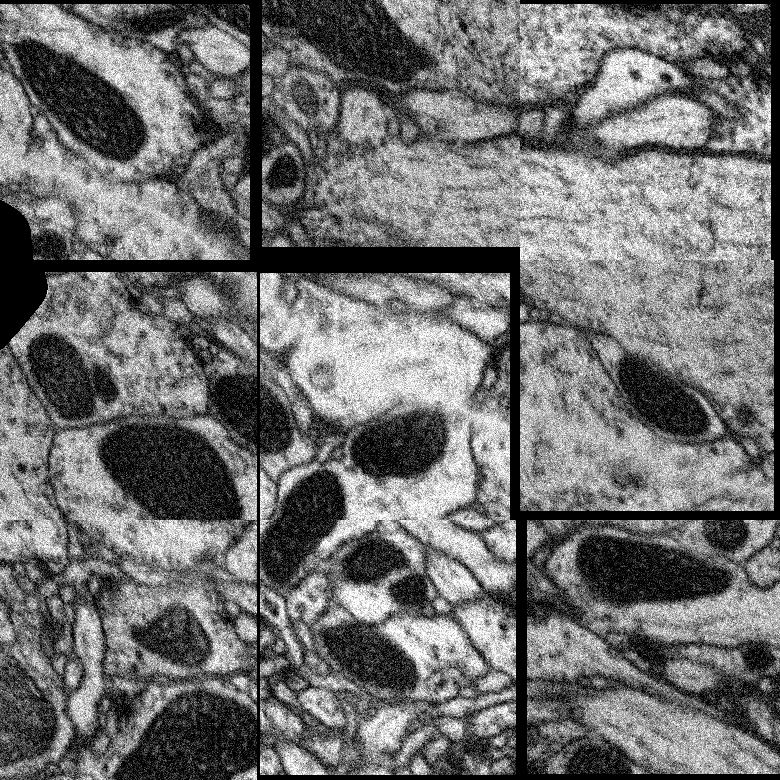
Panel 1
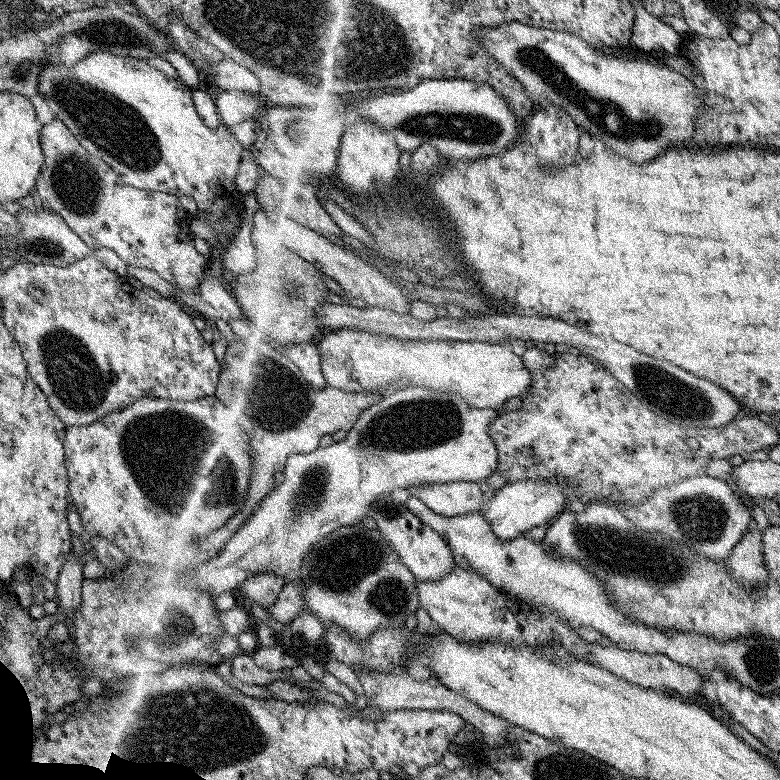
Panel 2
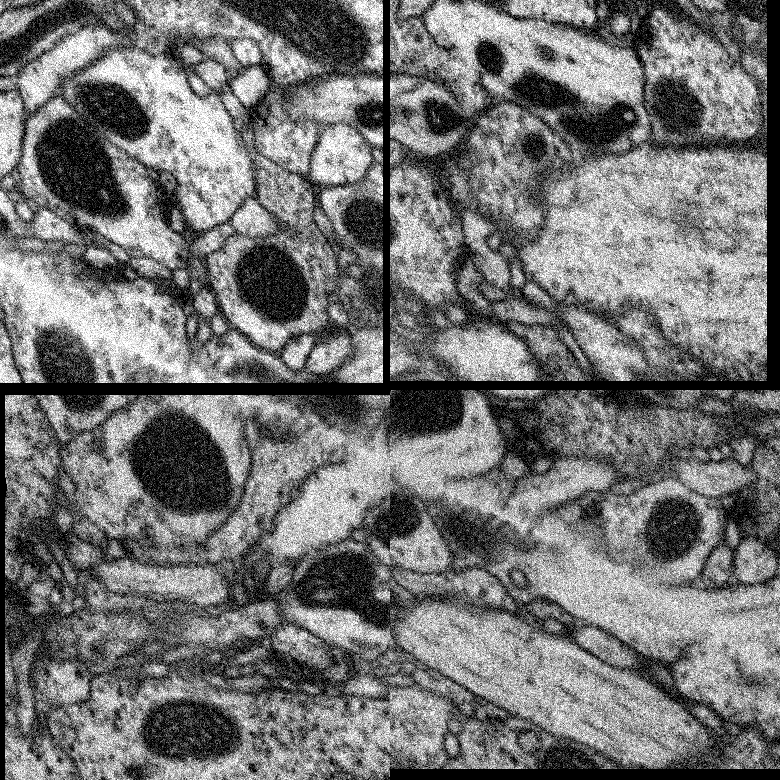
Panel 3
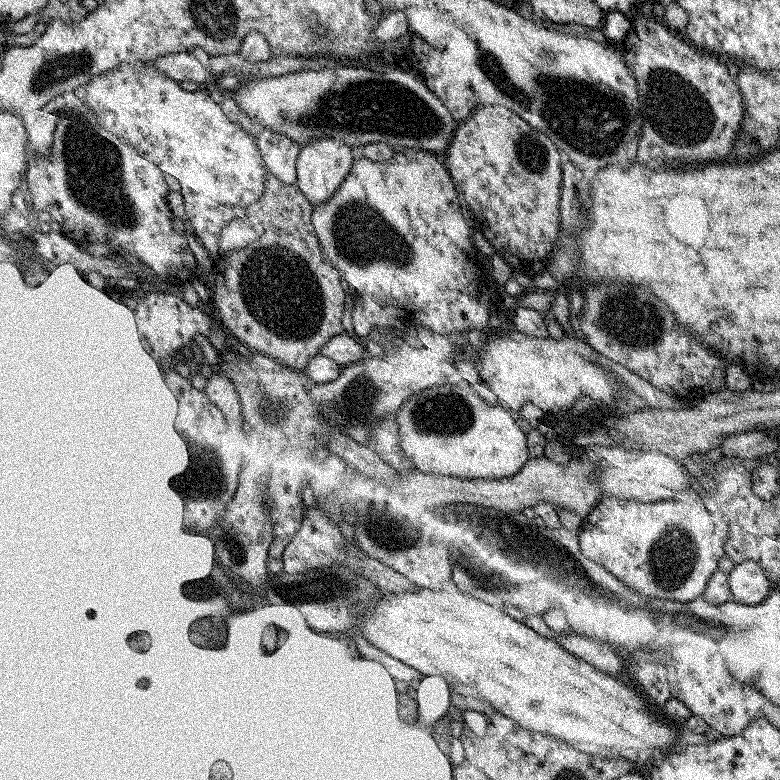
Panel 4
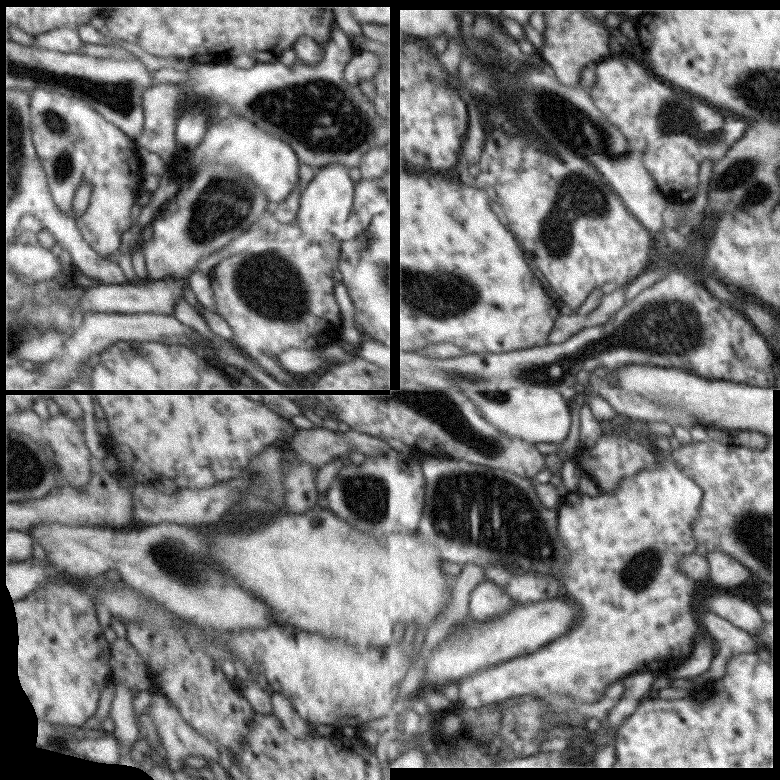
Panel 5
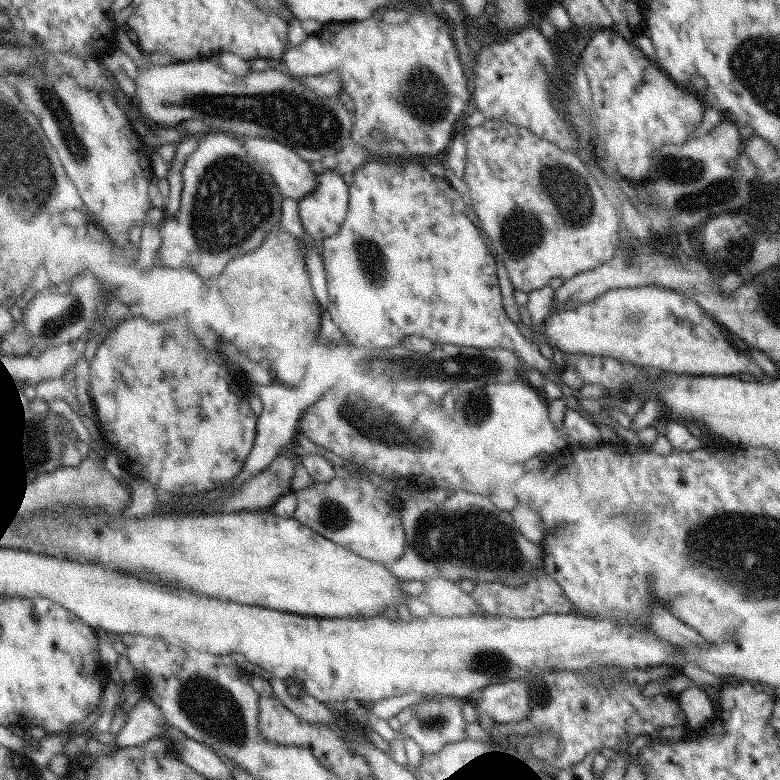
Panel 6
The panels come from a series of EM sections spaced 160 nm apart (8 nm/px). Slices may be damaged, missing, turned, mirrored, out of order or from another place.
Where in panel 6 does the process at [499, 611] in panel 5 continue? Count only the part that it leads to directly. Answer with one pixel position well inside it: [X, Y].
[444, 597]

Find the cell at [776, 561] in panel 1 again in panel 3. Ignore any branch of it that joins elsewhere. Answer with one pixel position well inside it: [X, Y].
[719, 566]

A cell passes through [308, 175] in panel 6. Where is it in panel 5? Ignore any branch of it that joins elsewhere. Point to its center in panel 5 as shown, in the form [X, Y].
[232, 140]

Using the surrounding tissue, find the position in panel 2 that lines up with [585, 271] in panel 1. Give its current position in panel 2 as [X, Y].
[603, 299]

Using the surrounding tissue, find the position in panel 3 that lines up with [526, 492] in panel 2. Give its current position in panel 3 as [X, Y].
[523, 499]

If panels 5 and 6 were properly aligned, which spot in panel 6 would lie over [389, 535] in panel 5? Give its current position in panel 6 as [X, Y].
[368, 550]

